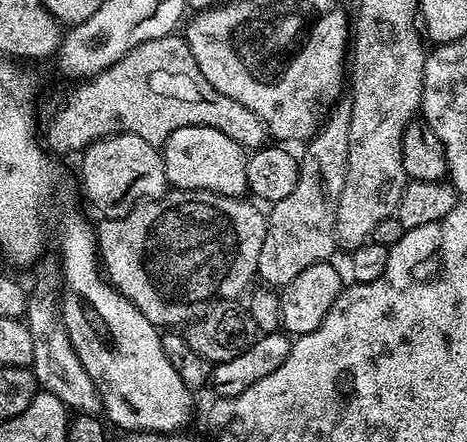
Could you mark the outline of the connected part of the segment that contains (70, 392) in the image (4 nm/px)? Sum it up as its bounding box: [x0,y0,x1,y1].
[24,263,103,416]

